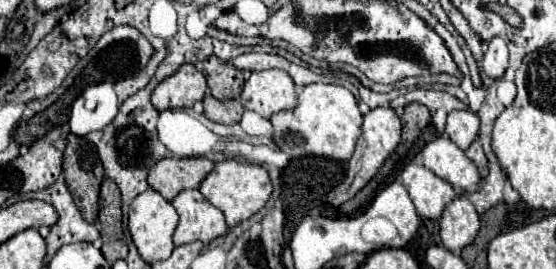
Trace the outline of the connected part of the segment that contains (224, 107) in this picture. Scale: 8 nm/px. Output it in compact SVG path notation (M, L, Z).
M212 94L204 96L204 116L218 124L236 124L242 118L244 108L238 100L216 100Z

